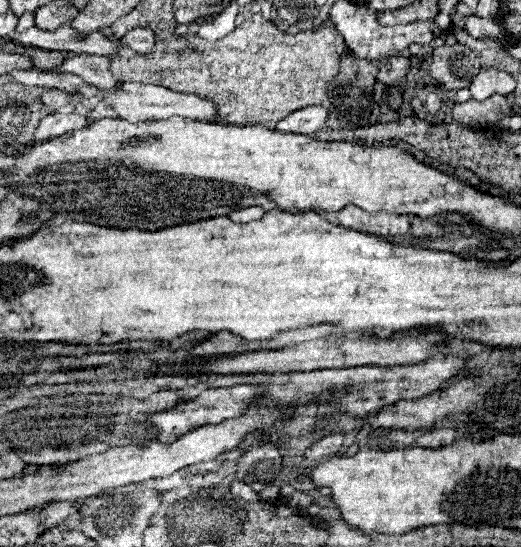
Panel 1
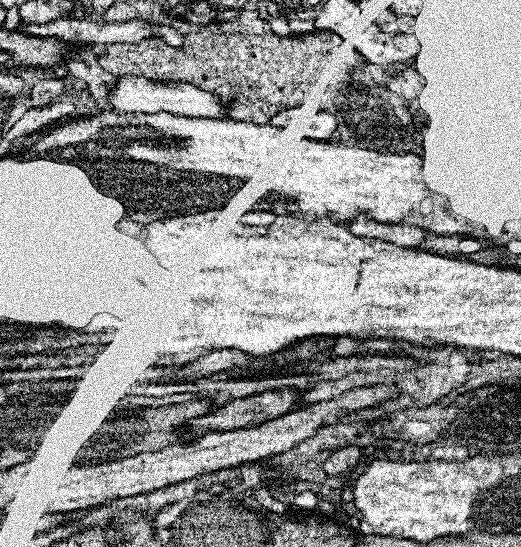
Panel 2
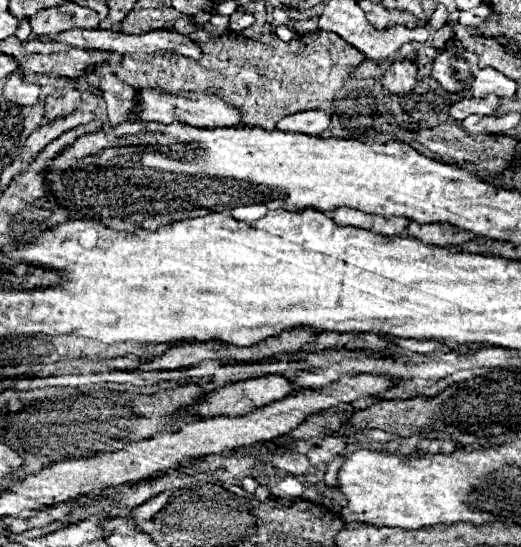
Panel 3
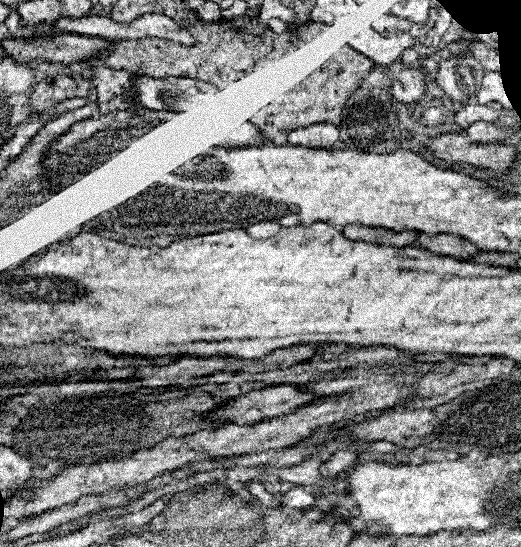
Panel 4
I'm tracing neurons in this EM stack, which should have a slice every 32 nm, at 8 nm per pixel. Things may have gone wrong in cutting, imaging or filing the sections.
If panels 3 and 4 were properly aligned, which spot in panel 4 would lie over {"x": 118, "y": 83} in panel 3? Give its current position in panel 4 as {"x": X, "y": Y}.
{"x": 108, "y": 69}

